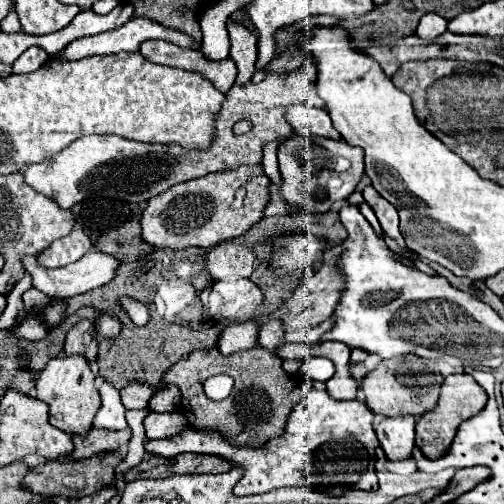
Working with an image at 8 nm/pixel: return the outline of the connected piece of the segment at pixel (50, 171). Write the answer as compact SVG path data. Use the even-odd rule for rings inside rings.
M306 59L304 65L298 71L292 71L288 75L276 75L268 73L260 83L246 83L246 85L232 85L232 89L226 93L226 101L222 105L222 111L218 113L216 119L216 139L208 151L188 151L178 145L148 145L148 143L138 143L128 139L122 139L118 135L88 135L80 137L74 143L70 143L66 149L56 153L56 157L30 165L24 171L24 181L38 193L46 195L48 199L54 199L62 209L70 209L72 205L90 199L90 197L110 197L110 199L120 199L120 201L130 201L130 203L144 203L150 197L170 189L176 183L184 183L190 179L204 177L208 173L218 173L218 171L232 171L240 165L258 165L262 161L262 147L268 141L278 141L278 139L288 139L292 135L292 127L286 121L286 109L294 103L302 105L312 105L318 107L318 93L316 91L316 63L312 59ZM246 119L252 123L252 131L246 135L234 135L232 127L236 121Z

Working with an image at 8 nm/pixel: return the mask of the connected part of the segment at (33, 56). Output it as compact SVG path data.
M30 47L26 49L18 61L12 65L12 71L14 73L30 73L30 71L36 71L40 65L44 65L48 61L48 55L44 49L40 47Z

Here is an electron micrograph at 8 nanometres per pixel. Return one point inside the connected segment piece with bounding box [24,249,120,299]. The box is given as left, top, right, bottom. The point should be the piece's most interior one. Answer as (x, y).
(93, 270)

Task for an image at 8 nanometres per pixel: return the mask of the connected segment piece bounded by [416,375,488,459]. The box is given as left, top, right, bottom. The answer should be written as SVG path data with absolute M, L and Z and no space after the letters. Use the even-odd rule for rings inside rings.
M472 375L446 377L444 385L442 385L442 395L440 395L438 407L432 413L422 415L416 423L416 447L422 451L424 457L438 459L440 455L444 455L444 451L448 451L448 445L452 445L452 439L454 439L460 423L464 423L464 419L476 417L482 411L482 407L486 405L486 401L488 401L486 391L474 381Z

